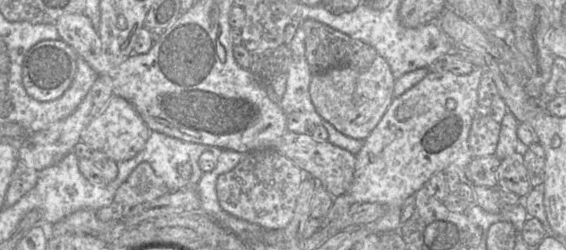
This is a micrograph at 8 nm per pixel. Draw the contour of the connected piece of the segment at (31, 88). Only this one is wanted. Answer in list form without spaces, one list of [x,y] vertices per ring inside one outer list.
[[[60,39],[36,43],[26,53],[22,63],[22,83],[25,91],[39,102],[58,99],[73,82],[78,59],[77,53]]]

